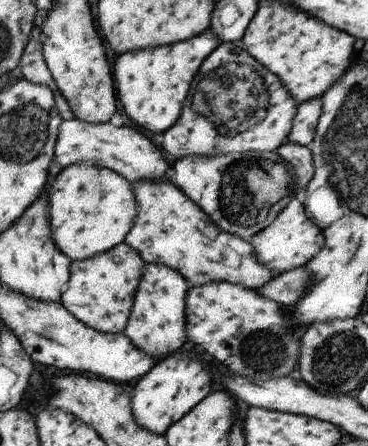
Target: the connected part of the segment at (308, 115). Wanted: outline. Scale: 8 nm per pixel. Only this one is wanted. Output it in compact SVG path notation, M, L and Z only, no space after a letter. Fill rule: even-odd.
M310 99L308 103L298 105L298 113L292 121L292 131L288 135L288 143L308 147L308 143L316 135L318 119L322 115L322 105L324 105L324 99Z

